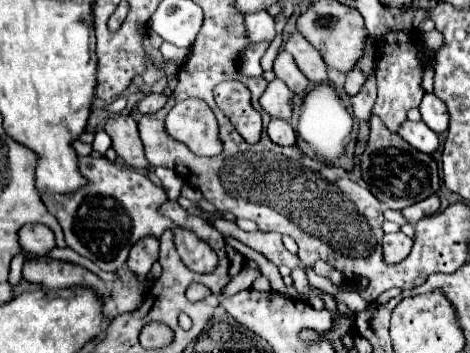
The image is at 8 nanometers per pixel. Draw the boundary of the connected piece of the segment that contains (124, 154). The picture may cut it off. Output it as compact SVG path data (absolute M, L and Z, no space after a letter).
M115 114L107 118L105 132L111 136L111 148L117 152L117 156L131 168L145 170L149 168L149 162L143 154L143 144L137 132L137 122L129 114Z

